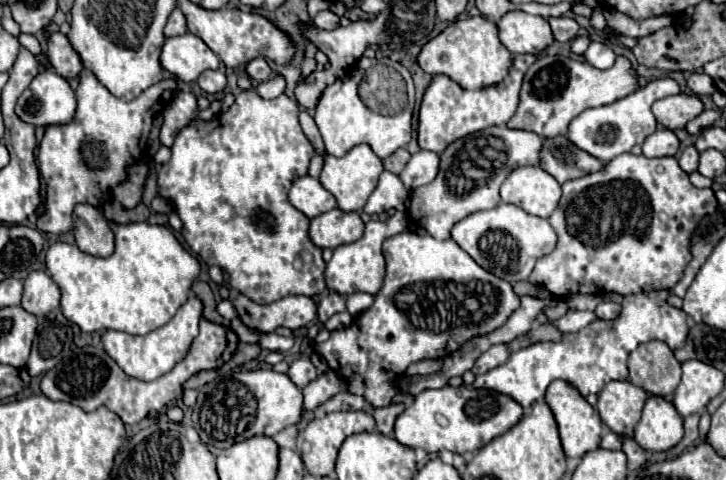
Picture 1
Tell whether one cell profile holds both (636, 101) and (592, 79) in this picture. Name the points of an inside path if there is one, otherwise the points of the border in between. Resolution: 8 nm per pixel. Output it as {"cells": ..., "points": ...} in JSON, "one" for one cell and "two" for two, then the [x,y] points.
{"cells":"two","points":[[567,136],[569,124],[581,112],[589,108],[598,108],[599,106],[612,104],[634,92],[638,86]]}

